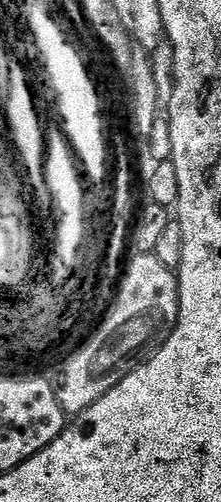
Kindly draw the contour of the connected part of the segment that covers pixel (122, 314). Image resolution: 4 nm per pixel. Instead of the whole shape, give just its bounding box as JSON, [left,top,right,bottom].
[56,252,178,416]

